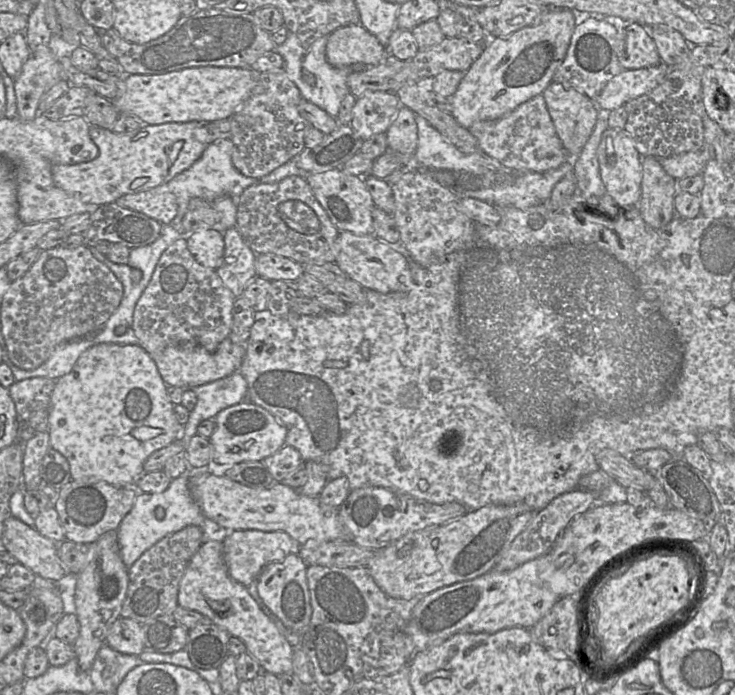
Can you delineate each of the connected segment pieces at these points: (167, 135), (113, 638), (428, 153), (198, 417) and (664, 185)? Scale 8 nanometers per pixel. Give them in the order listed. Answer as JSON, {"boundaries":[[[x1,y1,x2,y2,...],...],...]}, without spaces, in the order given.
{"boundaries":[[[200,122,165,123,146,125,128,133,114,133,112,130,90,126,89,135,99,149,99,155,92,161,73,165,53,165,51,169,54,184,82,202,103,206,115,202,127,194,136,194,167,184,178,174,189,169,203,154,209,144,194,138,195,129,203,126]],[[119,617,111,626,105,644,120,653,139,656,144,651,142,624]],[[416,115,418,142,413,164,424,170,450,170,483,177,490,172,481,165,479,153,464,154,423,117]],[[239,371,191,389,197,401,182,428,181,437,187,439,196,434,200,422,214,419,221,410,247,399,247,382]],[[643,157,638,208,645,223,654,229,665,227,676,216,676,194,677,180,666,173,659,159]]]}

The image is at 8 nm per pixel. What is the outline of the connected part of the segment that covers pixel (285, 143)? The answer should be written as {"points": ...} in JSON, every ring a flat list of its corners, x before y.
{"points":[[284,68,274,72,264,72,258,74,258,81,251,91,250,96,247,98,243,106,231,116,232,119,235,120,235,122,233,123,233,134,230,139,233,143,233,151,231,155,232,164,241,174,247,177,260,179,261,177,282,166,303,151,303,149,305,148,305,134,311,125,299,112,298,106,301,99,302,96,298,87,288,78]]}

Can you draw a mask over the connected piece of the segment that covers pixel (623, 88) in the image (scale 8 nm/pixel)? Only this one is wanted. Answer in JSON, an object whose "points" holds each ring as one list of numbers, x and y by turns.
{"points":[[661,62,656,66,623,70,605,84,595,104,611,112,627,102,650,93,666,78,670,67]]}

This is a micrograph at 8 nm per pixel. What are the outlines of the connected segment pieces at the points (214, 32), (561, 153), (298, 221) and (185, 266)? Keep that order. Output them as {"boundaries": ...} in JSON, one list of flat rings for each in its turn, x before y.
{"boundaries":[[[214,8,181,16,170,31,146,44,130,43,113,28,102,34,101,44,116,58,125,75,159,75,205,66,250,68,259,57,276,47,270,33,259,25,253,13]],[[542,94,520,104,499,119,474,123,470,133,485,154,517,173,542,173,556,169,567,161,566,151,556,134]],[[291,175,276,183,258,183,248,187,238,199,234,227,256,255,271,253,302,265,322,265,336,260,338,229,302,175]],[[180,237,161,254,151,279,133,310,132,328,138,345,150,356,156,357,169,346,197,344,208,351,215,351,231,331,232,308,235,297,222,283,215,270,200,265,187,249,185,237]]]}

